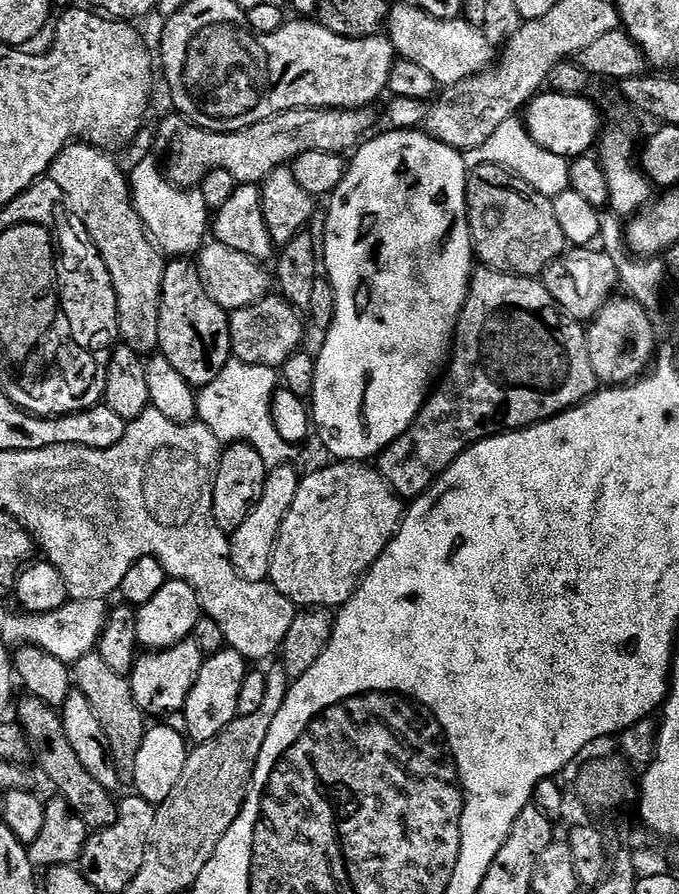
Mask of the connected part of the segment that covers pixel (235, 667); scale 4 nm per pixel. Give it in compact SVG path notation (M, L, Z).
M225 650L205 659L202 670L198 674L198 682L194 682L194 690L184 703L184 717L188 727L186 736L189 741L204 744L210 738L222 734L230 722L236 720L238 710L238 690L242 690L242 678L250 670L249 661L242 654Z

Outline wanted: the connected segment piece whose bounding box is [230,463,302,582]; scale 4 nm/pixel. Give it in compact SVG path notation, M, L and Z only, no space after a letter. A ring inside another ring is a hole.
M289 463L269 471L266 486L262 490L262 498L252 507L246 522L242 522L242 526L238 526L238 530L231 533L232 565L235 566L236 573L246 582L268 580L272 551L276 545L280 527L294 502L294 494L298 494L298 486L302 479L301 473L296 473L293 468Z

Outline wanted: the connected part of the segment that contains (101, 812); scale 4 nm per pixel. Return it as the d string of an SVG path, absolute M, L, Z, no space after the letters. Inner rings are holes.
M30 695L14 708L15 719L24 737L28 739L28 747L34 753L34 760L40 763L44 776L57 788L59 799L65 800L74 811L88 823L89 829L105 828L116 821L117 801L112 800L113 793L86 774L86 766L78 762L78 754L74 754L74 746L66 739L66 730L60 721L59 711L53 710L46 702ZM20 704L20 705L19 705Z

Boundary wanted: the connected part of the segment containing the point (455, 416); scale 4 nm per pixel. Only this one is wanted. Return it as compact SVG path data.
M483 266L477 267L472 274L472 284L468 287L468 297L464 303L460 320L456 323L454 347L450 353L450 363L447 365L446 375L435 385L434 391L421 406L415 422L380 453L378 471L382 479L396 491L401 500L405 502L417 500L473 444L480 440L487 440L490 436L499 436L502 432L517 432L520 428L528 428L532 424L541 424L543 420L548 420L551 416L566 411L567 408L574 408L577 404L581 404L593 395L597 388L598 381L594 374L594 366L590 366L588 333L585 325L565 316L563 312L556 309L554 298L550 298L543 282L530 276L512 276L508 272L493 272Z

